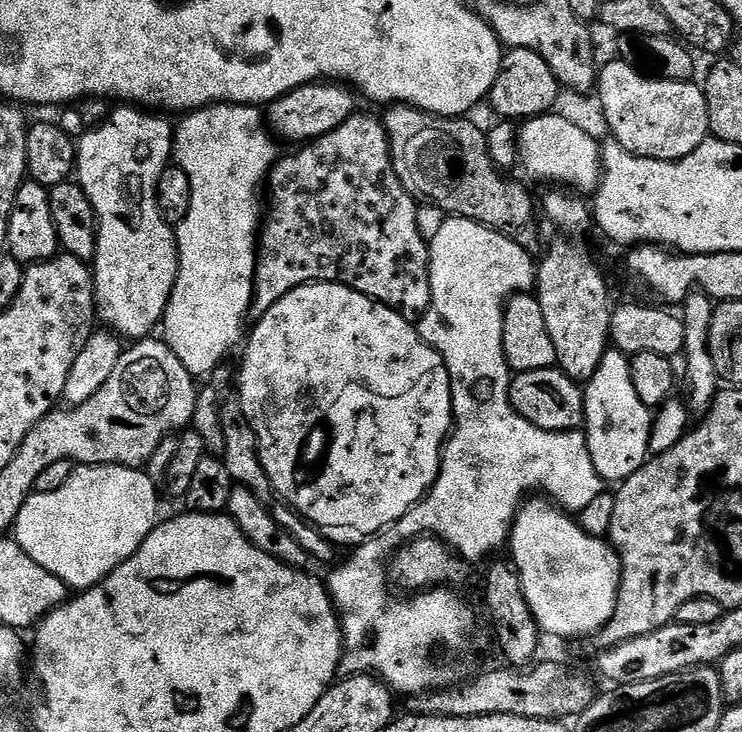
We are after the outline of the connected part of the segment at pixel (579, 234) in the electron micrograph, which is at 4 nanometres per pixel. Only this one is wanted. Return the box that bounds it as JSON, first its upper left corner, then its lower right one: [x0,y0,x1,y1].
[534,190,613,382]

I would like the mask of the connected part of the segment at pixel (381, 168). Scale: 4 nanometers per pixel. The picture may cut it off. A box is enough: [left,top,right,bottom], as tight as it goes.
[247,114,431,322]

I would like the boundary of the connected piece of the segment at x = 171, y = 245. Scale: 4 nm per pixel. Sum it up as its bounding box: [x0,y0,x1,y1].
[74,106,180,342]

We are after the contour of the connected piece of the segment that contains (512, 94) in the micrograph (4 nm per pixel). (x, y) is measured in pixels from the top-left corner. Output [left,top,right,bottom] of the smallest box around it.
[486,48,562,122]

